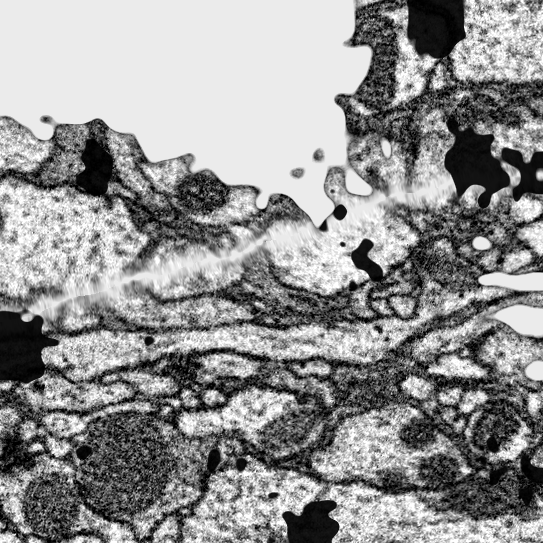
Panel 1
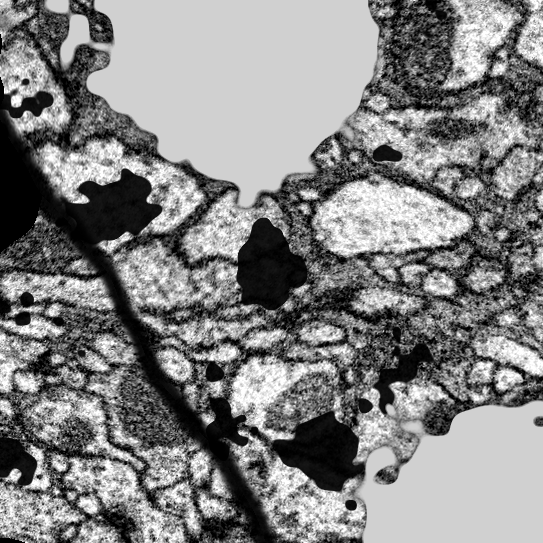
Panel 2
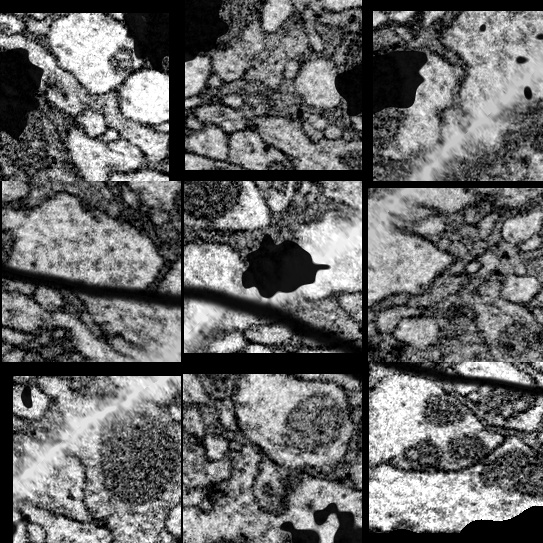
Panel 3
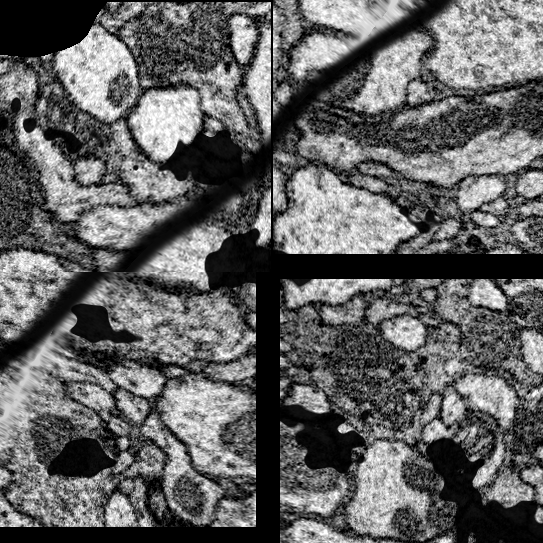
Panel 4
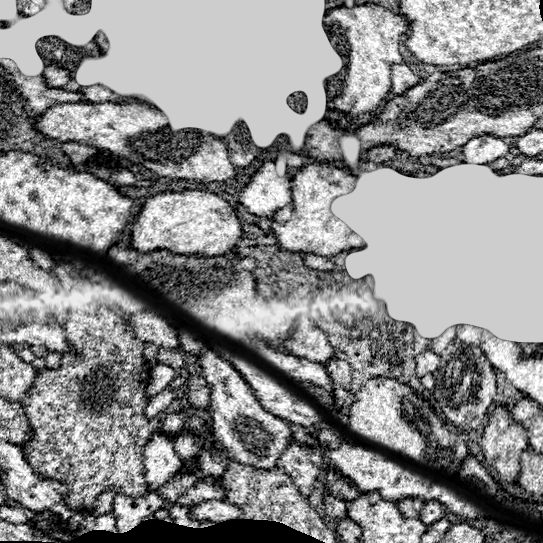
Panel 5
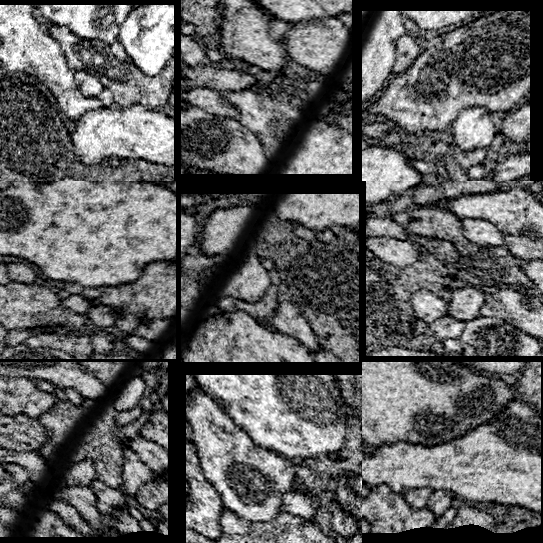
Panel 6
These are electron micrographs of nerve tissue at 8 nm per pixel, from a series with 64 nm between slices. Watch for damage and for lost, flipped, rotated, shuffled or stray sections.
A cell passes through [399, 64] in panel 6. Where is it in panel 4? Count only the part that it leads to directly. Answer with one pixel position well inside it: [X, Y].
[418, 95]

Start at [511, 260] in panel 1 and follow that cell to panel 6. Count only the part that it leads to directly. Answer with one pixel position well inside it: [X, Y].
[481, 232]

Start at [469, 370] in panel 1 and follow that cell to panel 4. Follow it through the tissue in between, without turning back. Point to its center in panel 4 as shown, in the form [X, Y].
[489, 395]

